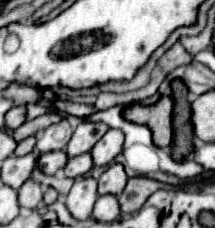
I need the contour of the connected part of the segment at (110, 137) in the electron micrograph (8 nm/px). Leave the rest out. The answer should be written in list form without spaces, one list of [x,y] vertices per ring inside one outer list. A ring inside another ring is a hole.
[[[108,130],[92,148],[94,166],[108,166],[124,148],[124,134],[120,130]]]

